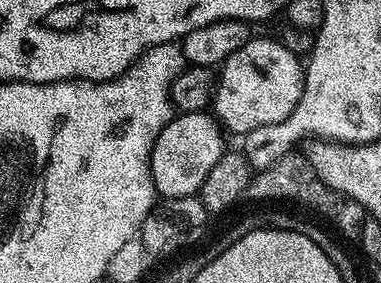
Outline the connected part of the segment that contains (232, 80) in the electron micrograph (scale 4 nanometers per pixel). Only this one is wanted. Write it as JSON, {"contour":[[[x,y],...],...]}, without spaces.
{"contour":[[[258,35],[251,36],[239,50],[228,55],[217,70],[212,98],[212,113],[221,128],[227,134],[245,135],[256,127],[288,119],[296,103],[300,103],[304,84],[304,65],[298,61],[299,54],[288,51],[281,40]]]}

